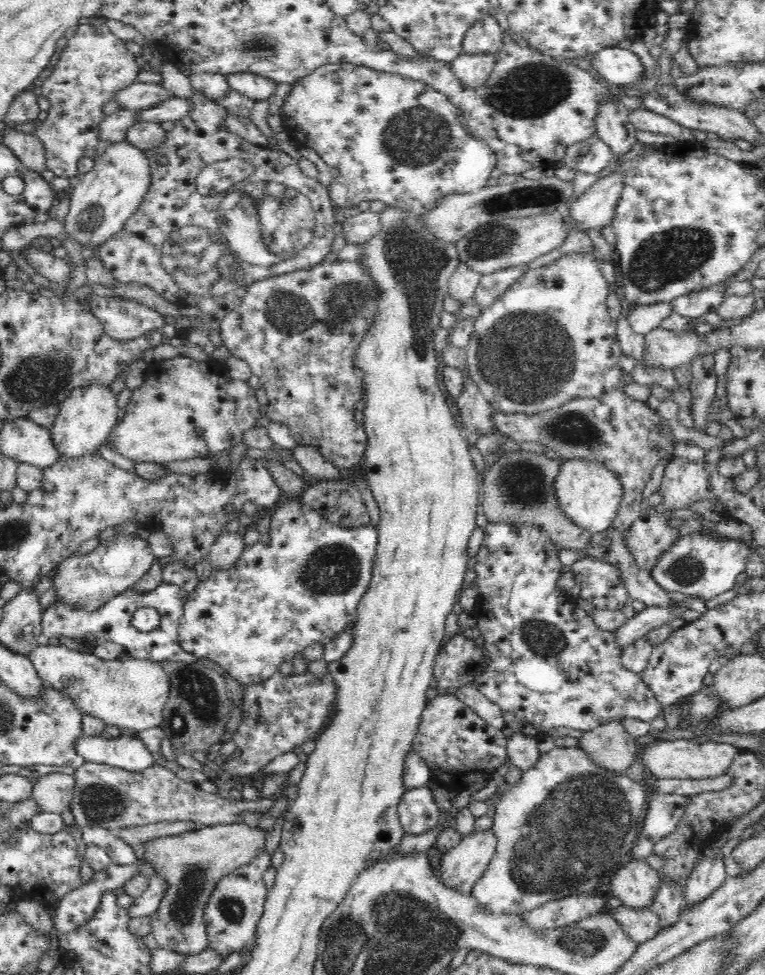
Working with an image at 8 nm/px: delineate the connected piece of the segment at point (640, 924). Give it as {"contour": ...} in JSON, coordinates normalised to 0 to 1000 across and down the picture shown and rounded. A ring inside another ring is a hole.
{"contour":[[[812,929],[807,932],[797,931],[796,936],[833,970],[855,963],[861,957],[858,938],[850,931],[834,933]]]}

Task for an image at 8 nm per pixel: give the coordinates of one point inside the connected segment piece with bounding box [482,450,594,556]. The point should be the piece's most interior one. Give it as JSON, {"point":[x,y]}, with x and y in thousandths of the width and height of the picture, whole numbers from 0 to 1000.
{"point":[677,498]}

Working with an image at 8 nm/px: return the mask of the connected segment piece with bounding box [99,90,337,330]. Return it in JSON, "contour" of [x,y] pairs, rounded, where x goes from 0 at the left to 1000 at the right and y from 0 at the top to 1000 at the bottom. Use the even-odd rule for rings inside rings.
{"contour":[[[251,92],[248,98],[243,98],[241,102],[243,102],[243,112],[239,119],[227,124],[227,131],[214,135],[208,148],[186,155],[186,159],[193,163],[192,174],[196,175],[196,191],[186,203],[186,209],[182,209],[180,215],[167,225],[163,233],[153,238],[141,249],[129,254],[129,265],[139,276],[157,289],[191,291],[204,302],[209,302],[212,306],[233,315],[258,314],[259,309],[248,312],[246,306],[255,302],[272,304],[277,299],[277,295],[286,293],[288,289],[293,289],[293,285],[303,285],[302,301],[293,301],[293,304],[288,304],[288,318],[282,324],[277,324],[282,314],[275,314],[275,336],[286,338],[286,329],[290,328],[290,324],[295,324],[297,320],[314,312],[319,297],[329,289],[405,276],[422,270],[434,256],[437,238],[439,238],[437,231],[441,227],[434,216],[437,209],[429,193],[421,191],[414,183],[397,179],[392,175],[387,162],[382,162],[366,153],[356,154],[350,150],[329,148],[311,139],[303,139],[298,135],[286,134],[288,125],[299,117],[298,112],[285,104],[272,103],[261,93]],[[205,157],[216,159],[221,163],[218,169],[207,168],[203,161]],[[295,162],[316,162],[331,166],[336,170],[332,185],[345,185],[348,189],[358,188],[353,185],[361,185],[379,193],[386,193],[401,201],[412,216],[408,248],[395,254],[387,263],[363,269],[358,273],[342,275],[342,273],[319,271],[319,291],[314,297],[311,297],[311,293],[316,287],[316,277],[306,269],[298,254],[295,254],[295,273],[290,271],[290,267],[282,267],[277,271],[269,269],[275,263],[275,256],[285,265],[293,261],[293,250],[288,248],[288,242],[282,238],[275,238],[275,236],[285,234],[282,215],[285,215],[290,201],[288,199],[285,201],[261,201],[256,191],[256,183],[263,172]]]}

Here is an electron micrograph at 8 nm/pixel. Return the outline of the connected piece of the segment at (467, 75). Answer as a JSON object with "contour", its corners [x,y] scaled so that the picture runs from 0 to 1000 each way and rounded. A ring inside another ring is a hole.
{"contour":[[[609,54],[601,55],[590,66],[593,74],[608,86],[625,86],[635,82],[637,75],[646,69],[650,55],[646,54]]]}

